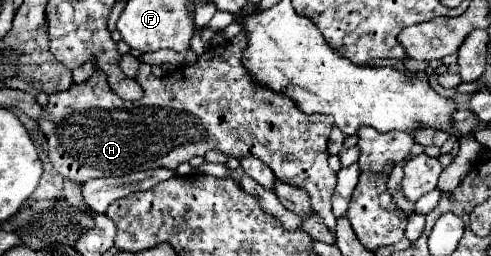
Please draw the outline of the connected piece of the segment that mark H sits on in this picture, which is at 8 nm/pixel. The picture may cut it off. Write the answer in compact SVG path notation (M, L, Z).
M240 32L236 38L226 44L210 46L198 60L180 70L168 72L162 78L156 78L150 70L150 64L140 64L136 82L142 86L144 96L136 102L120 100L108 88L104 74L94 72L84 84L70 86L64 92L48 96L48 104L42 108L42 116L36 120L38 128L44 132L48 142L52 142L52 166L68 180L88 182L92 178L124 176L148 168L172 168L188 162L194 156L204 156L208 150L220 150L226 156L256 156L270 166L274 176L292 186L304 188L310 196L312 210L322 216L330 232L336 228L336 216L332 214L332 192L336 184L336 174L328 166L328 138L334 126L332 116L304 116L282 94L268 92L258 84L252 84L246 68L242 68L242 52L248 44L248 38Z

